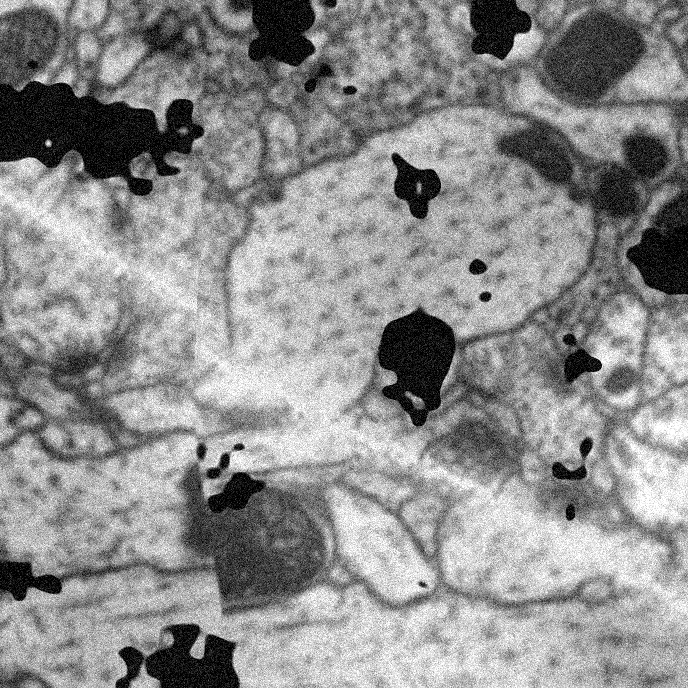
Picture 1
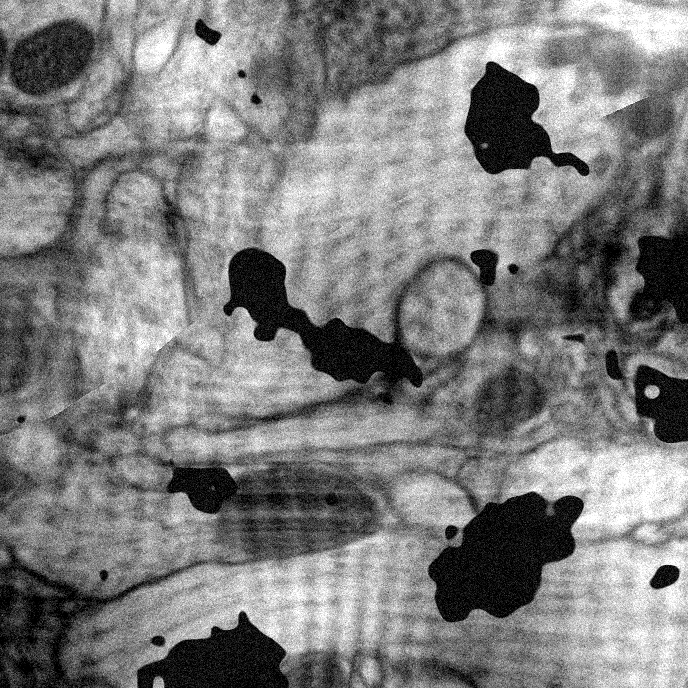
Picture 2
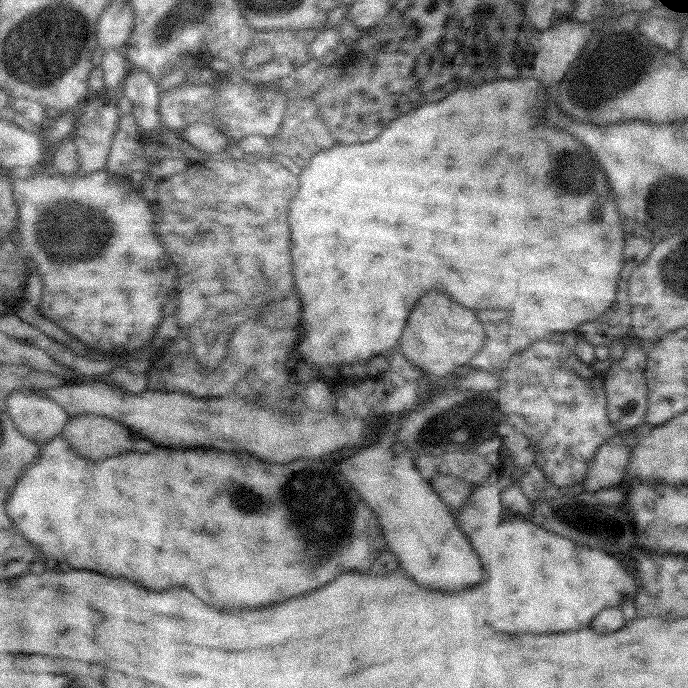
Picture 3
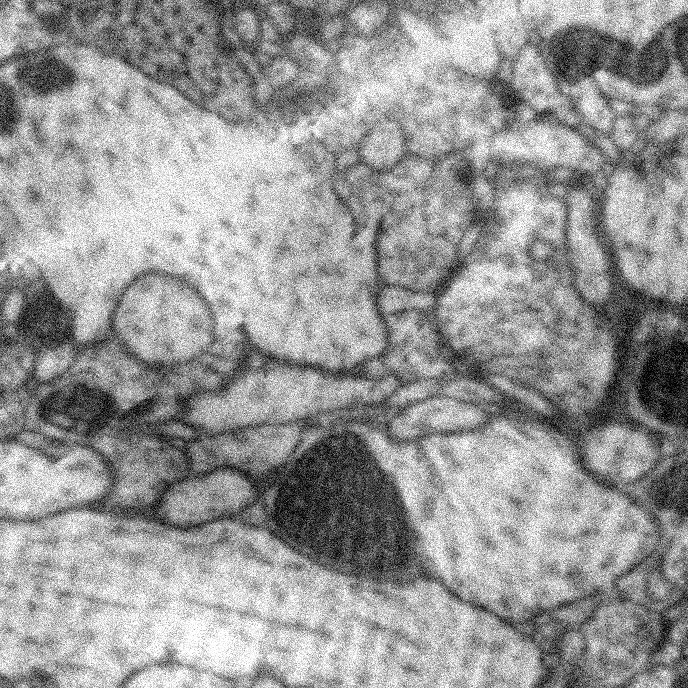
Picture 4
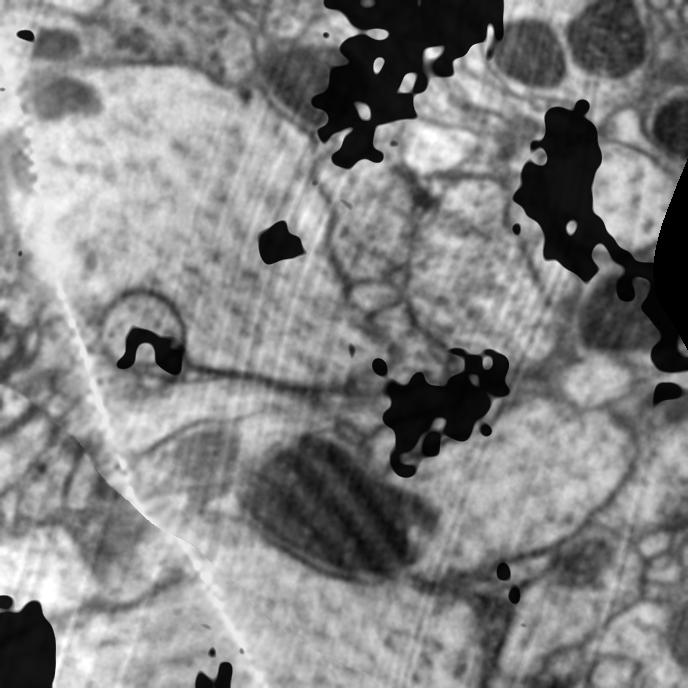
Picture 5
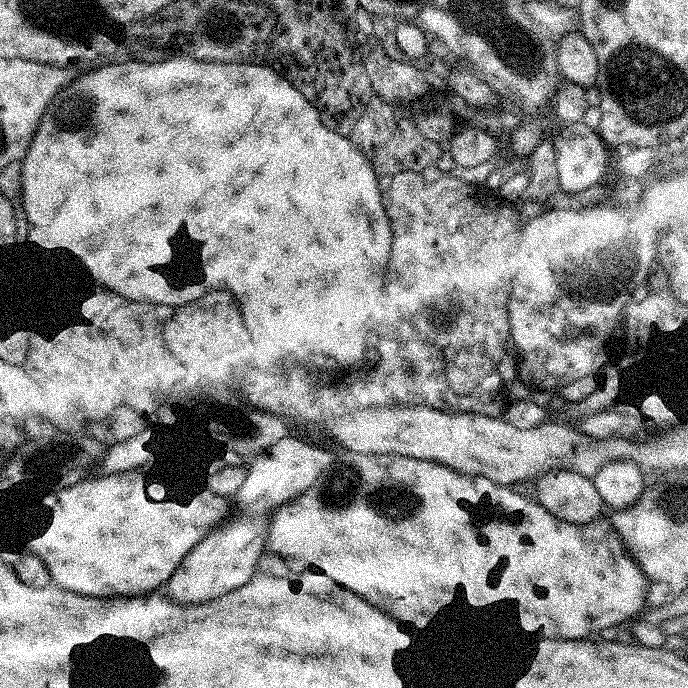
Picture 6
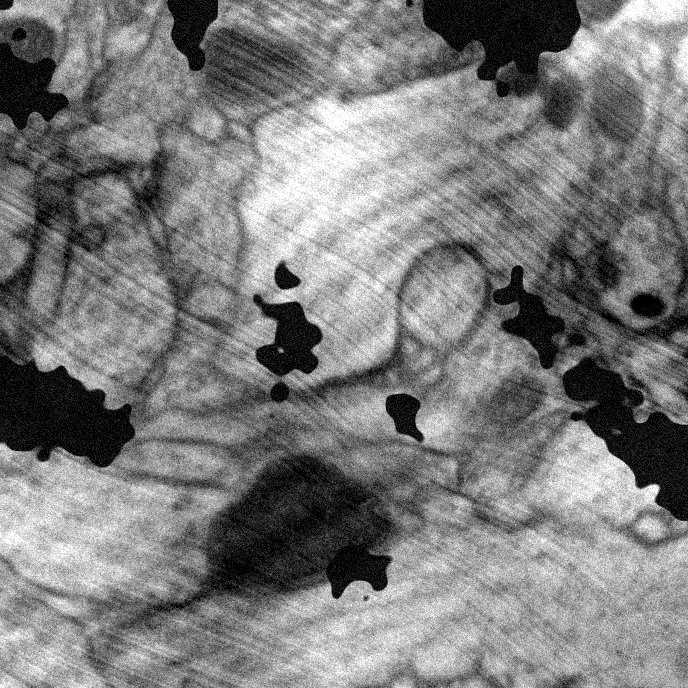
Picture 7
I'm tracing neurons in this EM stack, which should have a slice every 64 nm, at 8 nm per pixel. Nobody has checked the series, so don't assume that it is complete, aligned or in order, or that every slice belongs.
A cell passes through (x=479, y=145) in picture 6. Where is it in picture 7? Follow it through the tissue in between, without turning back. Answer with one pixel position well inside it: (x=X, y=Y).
(x=206, y=124)

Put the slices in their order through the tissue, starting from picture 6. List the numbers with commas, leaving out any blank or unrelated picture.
6, 3, 1, 2, 4, 7, 5

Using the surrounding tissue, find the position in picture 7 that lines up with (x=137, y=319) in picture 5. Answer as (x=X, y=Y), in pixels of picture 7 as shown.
(x=450, y=273)

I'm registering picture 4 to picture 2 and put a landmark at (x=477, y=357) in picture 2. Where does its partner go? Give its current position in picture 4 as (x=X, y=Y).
(x=126, y=370)

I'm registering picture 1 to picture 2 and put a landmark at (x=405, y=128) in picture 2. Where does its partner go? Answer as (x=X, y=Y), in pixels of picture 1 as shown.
(x=372, y=196)

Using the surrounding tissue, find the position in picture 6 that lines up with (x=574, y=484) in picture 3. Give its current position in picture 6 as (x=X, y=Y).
(x=78, y=413)

